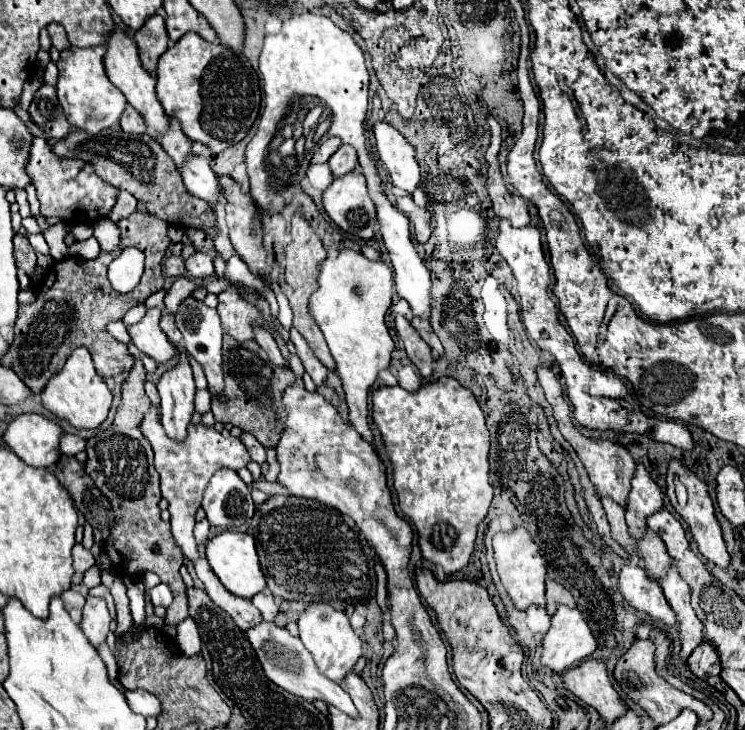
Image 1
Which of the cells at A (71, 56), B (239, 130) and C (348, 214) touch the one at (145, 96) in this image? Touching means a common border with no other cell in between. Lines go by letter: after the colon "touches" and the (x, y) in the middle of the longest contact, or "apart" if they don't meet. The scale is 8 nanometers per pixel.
A: touches (109, 78)
B: touches (159, 100)
C: apart

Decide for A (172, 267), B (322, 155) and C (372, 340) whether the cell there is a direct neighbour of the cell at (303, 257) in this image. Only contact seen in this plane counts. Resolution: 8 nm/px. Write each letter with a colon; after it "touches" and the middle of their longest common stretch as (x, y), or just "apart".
A: apart
B: apart
C: touches (315, 319)

